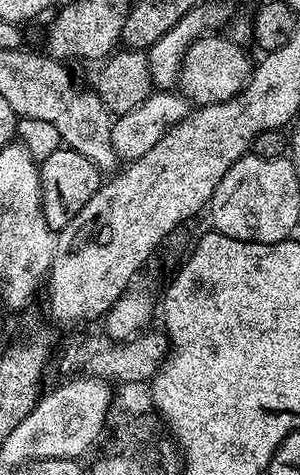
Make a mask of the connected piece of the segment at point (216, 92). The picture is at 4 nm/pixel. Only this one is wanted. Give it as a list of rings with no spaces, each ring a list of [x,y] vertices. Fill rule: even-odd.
[[[212,32],[197,39],[185,52],[185,60],[179,69],[178,89],[188,103],[196,107],[209,104],[221,104],[243,90],[243,86],[251,78],[253,58],[243,51],[244,47],[230,37],[218,38],[218,33]]]

